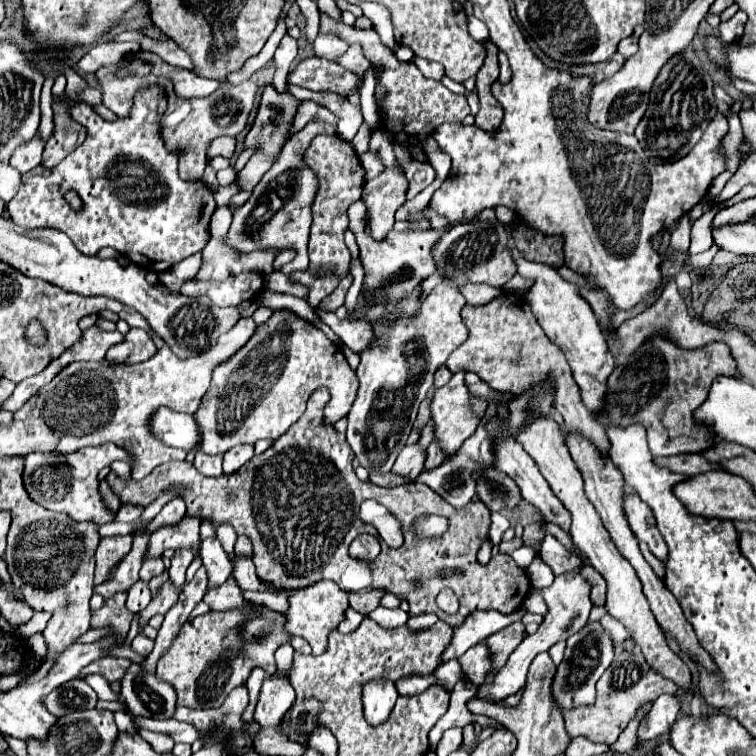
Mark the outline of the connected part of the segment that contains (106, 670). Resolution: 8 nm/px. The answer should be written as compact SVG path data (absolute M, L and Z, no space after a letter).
M106 656L106 658L100 658L98 662L92 662L88 672L102 674L108 682L112 682L112 680L121 680L124 674L126 674L126 670L130 668L130 664L132 664L132 662L126 660L126 658Z

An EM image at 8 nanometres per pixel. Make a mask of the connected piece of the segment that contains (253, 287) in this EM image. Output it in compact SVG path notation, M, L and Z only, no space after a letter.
M258 272L238 274L224 282L186 282L184 296L208 296L216 306L238 306L242 300L254 300L264 290L264 280Z

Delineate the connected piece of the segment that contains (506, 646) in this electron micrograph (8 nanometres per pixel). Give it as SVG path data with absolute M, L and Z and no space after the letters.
M514 622L514 624L506 626L504 630L492 634L486 640L488 642L488 650L492 650L492 674L488 674L488 678L484 678L484 682L480 686L486 686L492 680L492 676L496 674L496 670L504 666L508 656L522 642L522 632L524 632L524 624L522 622Z

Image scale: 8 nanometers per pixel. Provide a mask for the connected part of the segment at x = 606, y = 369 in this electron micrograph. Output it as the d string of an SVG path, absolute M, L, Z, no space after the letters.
M516 258L516 268L522 278L532 278L534 284L526 290L526 300L546 332L546 336L560 348L564 350L564 356L572 368L574 380L580 386L582 402L586 404L588 410L600 410L604 392L606 392L606 378L614 370L614 356L606 348L606 336L600 332L598 318L594 316L592 308L588 302L580 296L578 288L570 282L566 282L554 268L538 264L538 262L528 262L524 258Z

